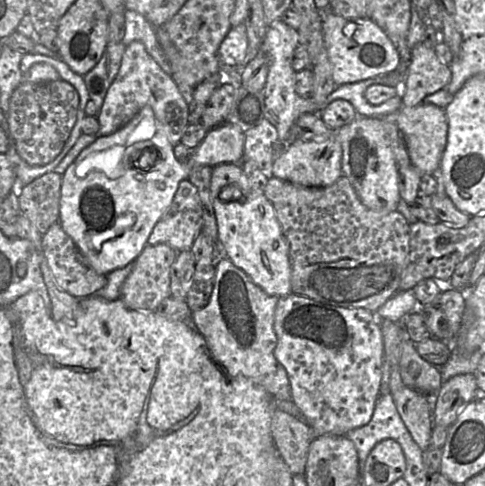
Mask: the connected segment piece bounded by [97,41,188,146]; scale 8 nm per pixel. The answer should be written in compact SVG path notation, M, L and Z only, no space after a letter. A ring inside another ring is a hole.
M133 41L126 46L119 71L110 85L102 107L98 112L97 119L100 124L98 135L108 135L115 132L129 122L146 105L149 105L153 109L156 119L162 122L165 126L165 134L168 137L169 142L173 146L179 143L186 127L188 126L188 104L184 100L172 76L167 74L160 67L160 65L147 52L142 42Z

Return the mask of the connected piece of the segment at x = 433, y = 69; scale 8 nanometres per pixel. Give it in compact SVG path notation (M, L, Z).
M422 42L416 44L411 49L407 64L402 106L412 107L422 103L427 95L446 87L450 79L450 65L437 56L434 46L426 46Z

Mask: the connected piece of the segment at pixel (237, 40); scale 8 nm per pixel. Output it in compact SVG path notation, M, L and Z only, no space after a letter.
M244 23L231 27L223 39L218 58L222 68L242 68L246 62L248 39Z

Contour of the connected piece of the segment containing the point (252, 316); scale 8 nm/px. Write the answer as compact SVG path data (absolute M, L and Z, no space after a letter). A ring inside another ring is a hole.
M224 254L215 261L215 269L215 283L209 302L191 313L198 332L228 374L235 379L264 385L278 400L294 403L287 372L274 353L278 341L274 321L279 297L264 292Z

